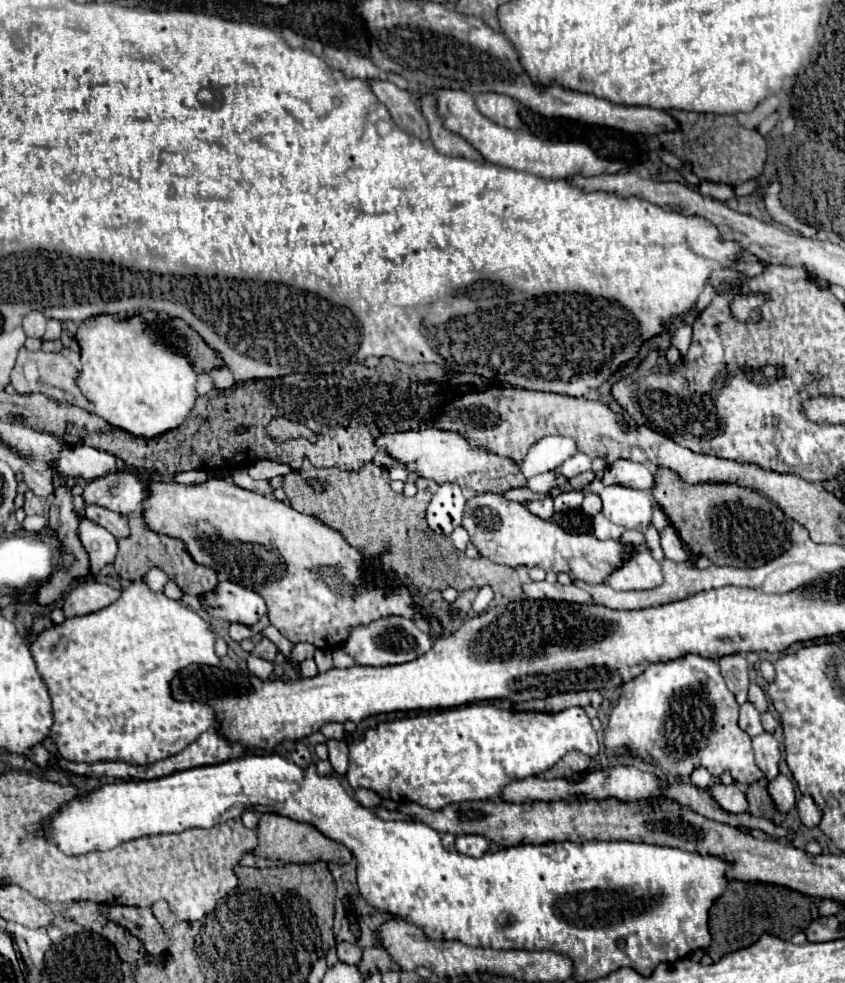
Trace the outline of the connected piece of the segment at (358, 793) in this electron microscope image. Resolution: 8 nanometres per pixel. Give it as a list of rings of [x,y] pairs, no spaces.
[[[367,788],[355,790],[355,800],[365,808],[377,808],[381,804],[381,798],[373,790],[367,790]]]

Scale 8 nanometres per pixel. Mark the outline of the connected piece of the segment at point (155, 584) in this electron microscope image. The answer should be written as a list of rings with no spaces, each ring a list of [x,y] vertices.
[[[151,568],[151,570],[145,574],[145,582],[147,582],[147,586],[149,586],[153,592],[161,592],[161,590],[165,588],[165,584],[167,584],[167,576],[165,576],[165,572],[159,570],[159,568]]]

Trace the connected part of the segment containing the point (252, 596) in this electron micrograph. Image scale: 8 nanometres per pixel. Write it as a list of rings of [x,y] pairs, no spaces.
[[[229,580],[219,582],[213,592],[201,594],[199,602],[213,618],[243,626],[255,626],[259,618],[267,614],[265,600],[257,592],[241,588]]]

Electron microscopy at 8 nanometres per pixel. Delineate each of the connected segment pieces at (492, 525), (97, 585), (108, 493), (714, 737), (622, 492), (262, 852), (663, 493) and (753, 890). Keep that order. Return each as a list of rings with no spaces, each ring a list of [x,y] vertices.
[[[475,494],[467,500],[461,526],[467,530],[471,544],[481,556],[495,564],[537,566],[545,572],[567,572],[571,580],[583,580],[587,584],[607,582],[609,572],[621,566],[625,560],[625,546],[619,540],[597,540],[593,534],[569,534],[549,520],[533,516],[523,504],[507,500],[503,494]]]
[[[101,582],[79,584],[65,596],[63,612],[67,618],[85,616],[85,614],[97,612],[97,610],[113,604],[119,596],[121,596],[121,590],[115,590]]]
[[[117,472],[113,476],[93,480],[83,490],[85,506],[97,504],[123,516],[133,516],[141,510],[145,484],[149,478],[151,476],[141,476],[135,472]]]
[[[685,654],[669,662],[653,662],[637,678],[621,684],[617,706],[605,728],[603,750],[607,756],[639,756],[657,764],[667,778],[691,776],[695,768],[707,768],[713,776],[729,772],[743,786],[763,778],[751,750],[751,736],[737,726],[739,704],[725,686],[713,658]]]
[[[599,480],[589,482],[585,492],[595,492],[603,500],[603,514],[623,526],[625,530],[645,532],[653,516],[653,498],[649,492],[625,488],[625,486],[603,486]]]
[[[261,814],[255,832],[257,832],[257,840],[259,840],[257,848],[251,852],[255,856],[263,856],[263,858],[271,858],[271,860],[283,860],[283,862],[297,862],[297,864],[311,864],[317,860],[347,864],[353,858],[351,852],[343,844],[329,840],[315,826],[295,822],[295,820],[279,816],[279,814]]]
[[[657,468],[651,494],[657,506],[671,520],[685,548],[693,556],[707,556],[717,566],[763,566],[769,560],[775,560],[787,546],[787,534],[791,528],[789,520],[775,502],[767,500],[751,486],[737,486],[729,482],[687,484],[677,472]]]
[[[733,880],[727,884],[723,896],[719,896],[709,910],[709,932],[713,944],[707,954],[713,958],[713,962],[719,962],[725,956],[725,950],[735,952],[739,948],[747,948],[749,944],[755,944],[763,934],[771,934],[781,940],[791,940],[793,934],[805,930],[811,924],[811,906],[813,900],[809,896],[791,888],[763,882]]]

